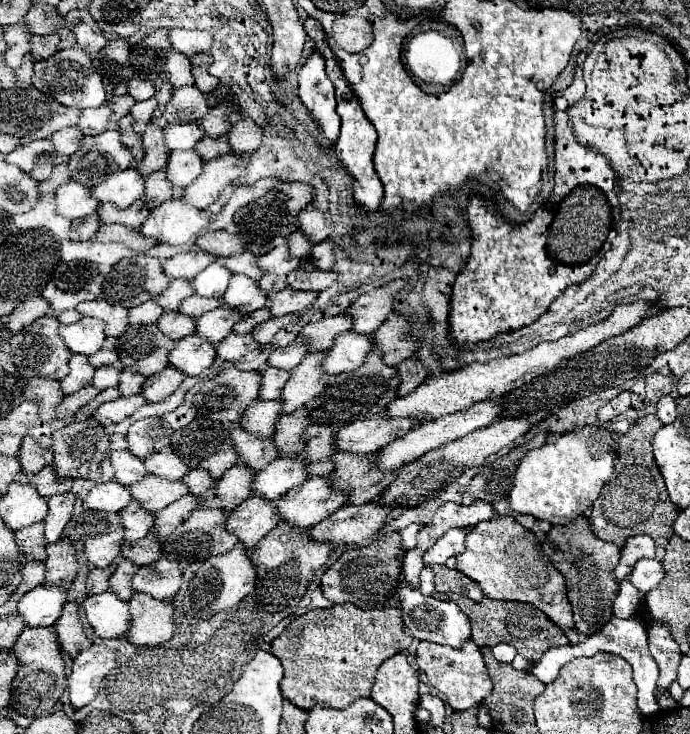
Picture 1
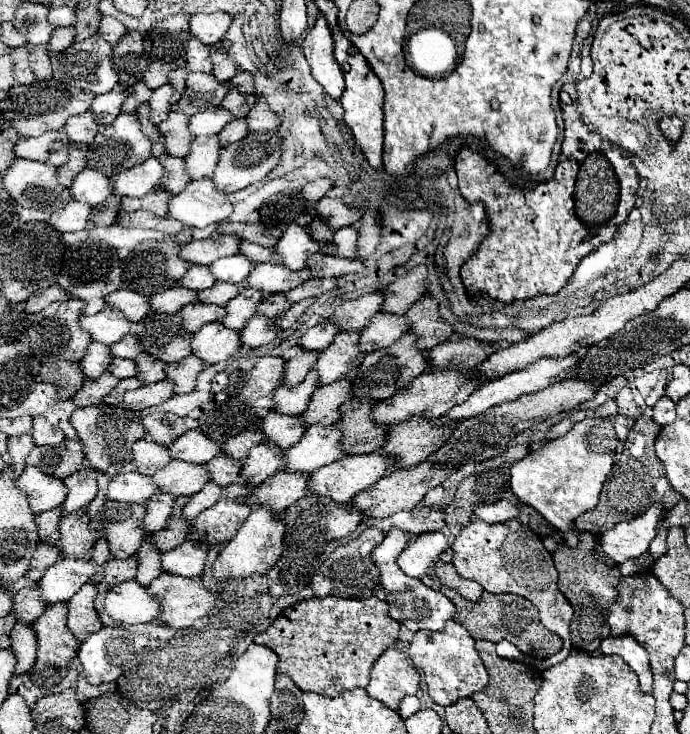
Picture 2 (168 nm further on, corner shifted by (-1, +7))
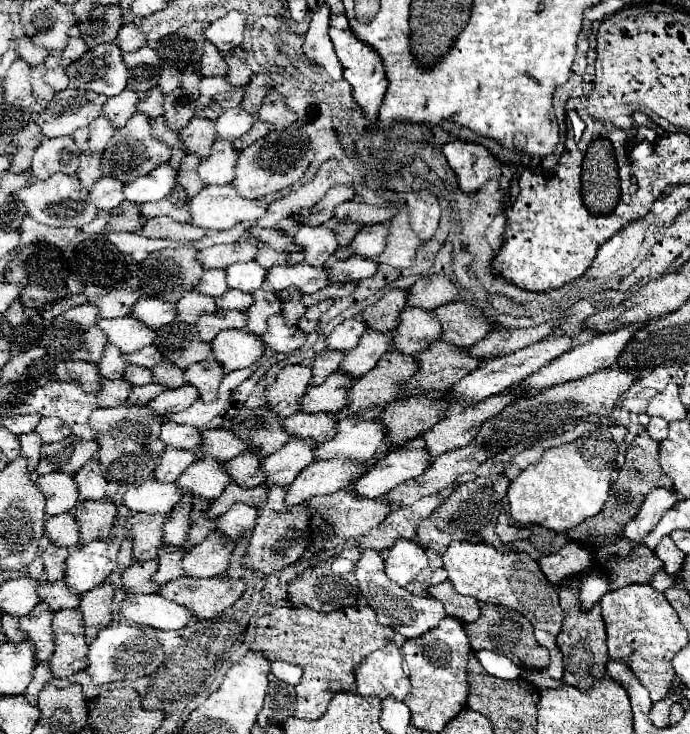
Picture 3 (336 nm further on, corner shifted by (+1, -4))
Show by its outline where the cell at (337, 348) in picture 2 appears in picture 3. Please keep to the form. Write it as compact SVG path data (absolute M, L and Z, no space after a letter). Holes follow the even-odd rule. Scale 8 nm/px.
M367 331L359 345L349 351L341 363L341 371L349 373L349 375L355 375L355 377L361 377L365 375L367 371L371 371L383 353L389 351L393 343L393 333L381 333L381 331Z

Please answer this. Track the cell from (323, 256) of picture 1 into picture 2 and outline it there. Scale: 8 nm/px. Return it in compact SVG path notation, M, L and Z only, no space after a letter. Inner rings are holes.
M345 226L335 230L331 244L337 250L337 256L343 258L353 258L355 256L355 246L357 246L357 230L353 226Z

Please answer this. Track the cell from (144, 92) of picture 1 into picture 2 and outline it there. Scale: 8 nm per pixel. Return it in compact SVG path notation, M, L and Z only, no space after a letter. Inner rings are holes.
M155 62L155 64L151 64L151 68L145 72L145 76L143 76L143 82L147 84L147 88L155 90L155 88L159 88L159 86L167 84L167 72L169 72L167 64Z

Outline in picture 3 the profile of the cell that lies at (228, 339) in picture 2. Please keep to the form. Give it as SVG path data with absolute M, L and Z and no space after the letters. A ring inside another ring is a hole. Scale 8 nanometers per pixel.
M227 329L217 335L213 345L213 357L227 369L245 369L257 363L265 353L265 343L259 335L247 333L245 329Z

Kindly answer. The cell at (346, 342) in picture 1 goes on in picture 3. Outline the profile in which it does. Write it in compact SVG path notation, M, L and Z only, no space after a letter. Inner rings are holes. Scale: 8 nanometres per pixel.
M407 307L401 315L399 327L393 331L395 341L391 349L397 349L407 355L417 355L423 349L429 349L433 341L441 339L441 323L433 311L421 307Z

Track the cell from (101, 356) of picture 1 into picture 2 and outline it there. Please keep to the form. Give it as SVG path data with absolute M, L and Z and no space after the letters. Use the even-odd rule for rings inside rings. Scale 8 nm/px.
M127 334L123 340L111 344L109 348L111 348L113 358L137 358L141 354L139 342L137 342L137 338L133 334Z

